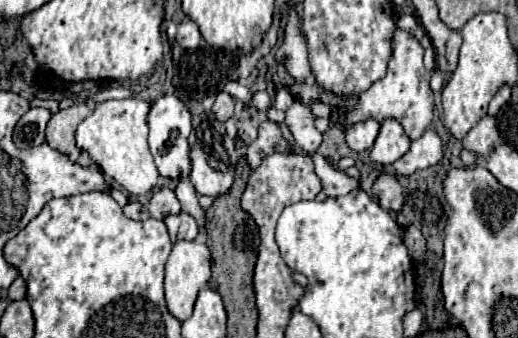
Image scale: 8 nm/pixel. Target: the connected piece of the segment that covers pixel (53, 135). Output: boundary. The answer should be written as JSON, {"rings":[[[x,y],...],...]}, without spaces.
{"rings":[[[74,104],[54,114],[46,128],[46,142],[54,150],[66,154],[72,162],[76,162],[80,156],[80,148],[76,148],[76,142],[74,142],[74,132],[76,132],[76,126],[86,116],[90,116],[90,108],[86,104]]]}

